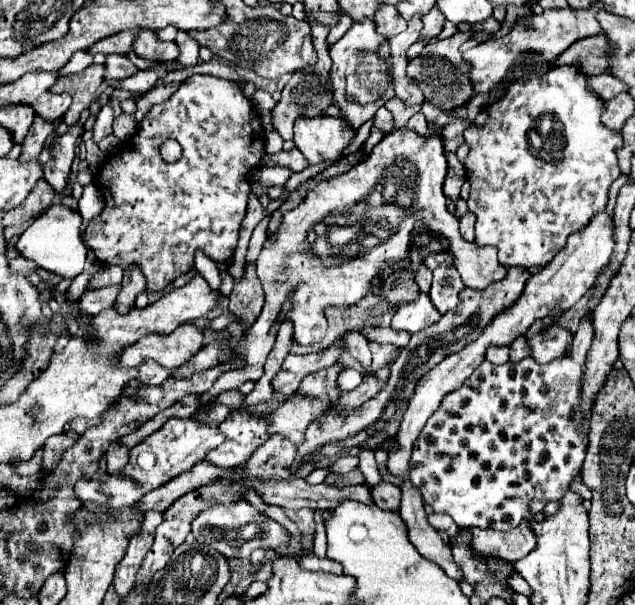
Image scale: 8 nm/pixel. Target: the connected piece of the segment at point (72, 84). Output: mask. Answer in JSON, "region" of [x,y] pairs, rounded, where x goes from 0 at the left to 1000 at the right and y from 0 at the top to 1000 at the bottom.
{"region":[[[145,106],[126,122],[91,129],[79,142],[79,152],[85,152],[85,155],[107,152],[113,159],[113,172],[110,172],[107,185],[98,195],[101,205],[110,208],[110,205],[117,205],[126,195],[126,185],[145,169],[145,159],[161,142],[161,136],[164,136],[164,109]]]}

